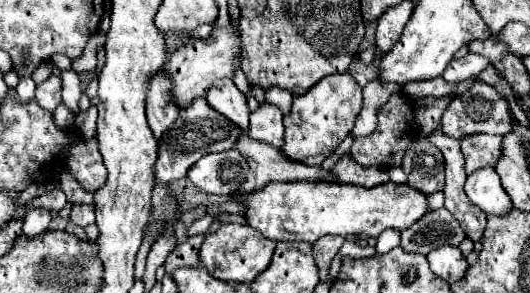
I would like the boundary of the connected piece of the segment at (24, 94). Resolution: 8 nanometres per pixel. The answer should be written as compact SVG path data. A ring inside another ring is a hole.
M22 77L16 91L22 97L22 101L30 101L34 97L34 87L36 87L36 83L32 81L32 77Z

